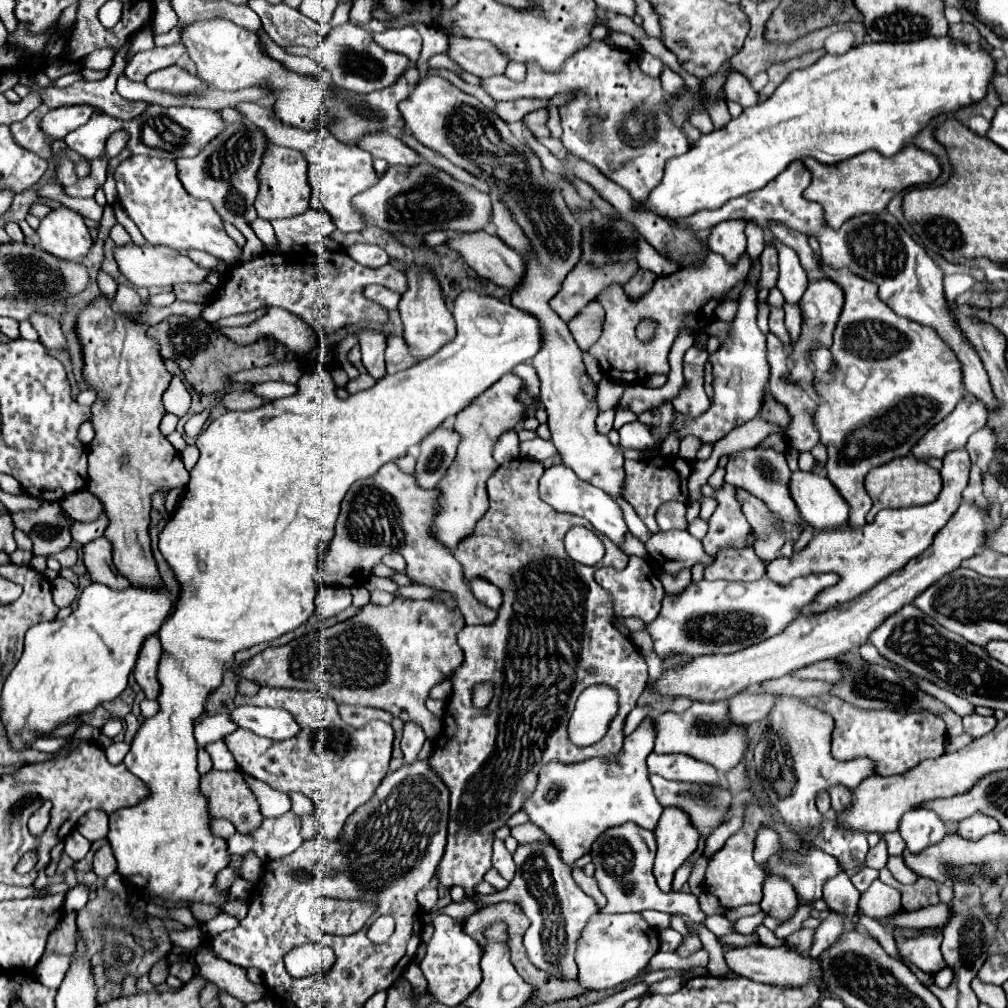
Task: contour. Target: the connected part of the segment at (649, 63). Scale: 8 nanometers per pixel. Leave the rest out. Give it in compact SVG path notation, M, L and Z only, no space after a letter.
M643 52L639 61L640 69L651 77L659 77L663 68L663 63L648 52Z

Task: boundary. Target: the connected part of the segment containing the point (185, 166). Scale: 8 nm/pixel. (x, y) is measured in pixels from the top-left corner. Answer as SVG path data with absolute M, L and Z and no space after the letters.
M236 121L226 125L224 133L220 133L220 137L214 137L196 157L176 161L178 179L182 181L184 189L196 199L210 201L216 213L224 221L240 229L246 237L246 245L242 247L242 255L238 257L240 263L250 261L252 257L260 257L260 253L264 253L262 243L254 235L250 223L258 217L254 209L254 199L258 193L258 169L266 153L266 143L268 139L264 137L262 129L246 121Z

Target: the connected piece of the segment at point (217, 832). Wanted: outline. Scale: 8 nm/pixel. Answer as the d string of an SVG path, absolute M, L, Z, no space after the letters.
M213 819L211 821L211 832L217 837L227 839L229 836L236 833L236 829L230 821L225 819Z

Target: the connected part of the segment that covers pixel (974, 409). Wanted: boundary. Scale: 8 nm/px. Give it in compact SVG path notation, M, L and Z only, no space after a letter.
M970 393L964 395L962 403L938 425L934 425L912 449L912 455L918 459L930 459L930 457L944 457L948 451L962 449L972 433L982 429L988 421L988 409L976 401L976 397L970 397Z

